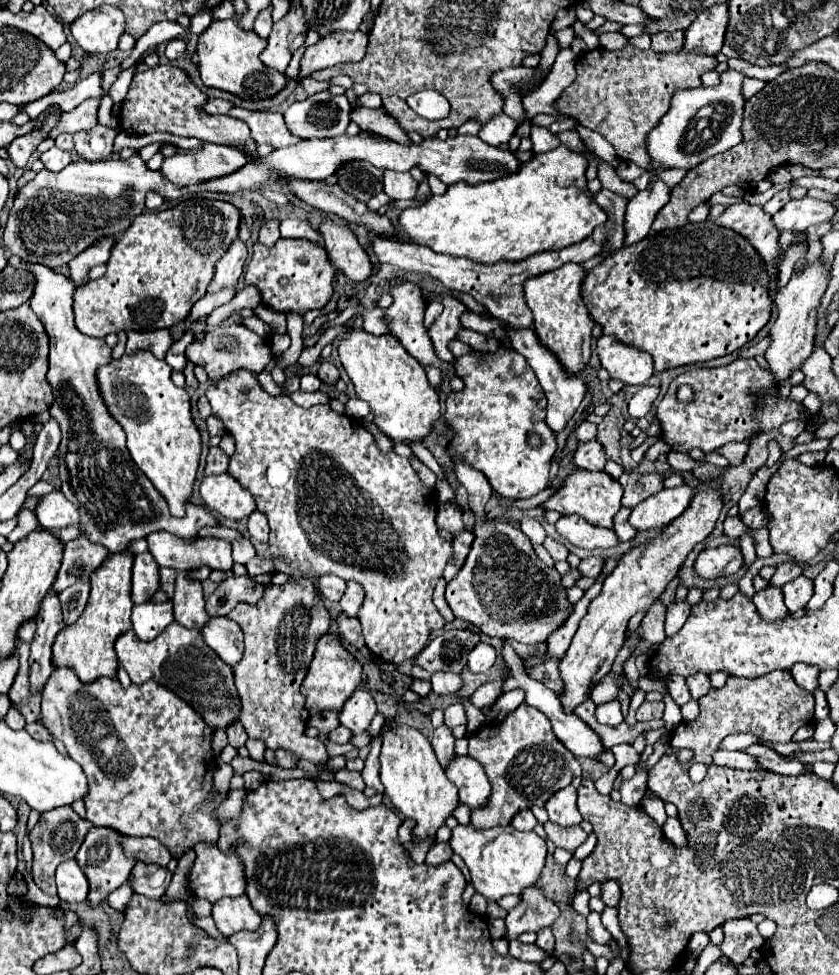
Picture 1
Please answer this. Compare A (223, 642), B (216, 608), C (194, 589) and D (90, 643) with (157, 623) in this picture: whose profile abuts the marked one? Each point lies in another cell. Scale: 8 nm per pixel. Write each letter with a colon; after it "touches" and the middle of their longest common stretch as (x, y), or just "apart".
A: apart
B: apart
C: touches (173, 609)
D: touches (130, 616)

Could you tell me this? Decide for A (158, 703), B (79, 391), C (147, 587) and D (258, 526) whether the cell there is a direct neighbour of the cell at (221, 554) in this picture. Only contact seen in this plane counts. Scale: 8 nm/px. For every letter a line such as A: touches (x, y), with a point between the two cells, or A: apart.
A: apart
B: touches (173, 534)
C: touches (153, 558)
D: apart

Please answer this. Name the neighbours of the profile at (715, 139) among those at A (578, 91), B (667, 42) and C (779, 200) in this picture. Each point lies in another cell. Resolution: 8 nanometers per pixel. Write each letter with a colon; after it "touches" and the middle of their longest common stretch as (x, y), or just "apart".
A: touches (664, 114)
B: apart
C: apart

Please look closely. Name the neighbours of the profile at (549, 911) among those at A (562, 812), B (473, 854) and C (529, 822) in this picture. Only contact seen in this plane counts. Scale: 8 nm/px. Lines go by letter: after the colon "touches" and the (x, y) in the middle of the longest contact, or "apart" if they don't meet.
A: apart
B: touches (527, 888)
C: apart

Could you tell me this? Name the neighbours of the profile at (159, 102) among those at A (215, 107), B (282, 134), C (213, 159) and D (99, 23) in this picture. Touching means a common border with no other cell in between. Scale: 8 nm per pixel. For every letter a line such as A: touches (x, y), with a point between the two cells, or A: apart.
A: touches (210, 113)
B: touches (246, 124)
C: touches (230, 144)
D: apart

